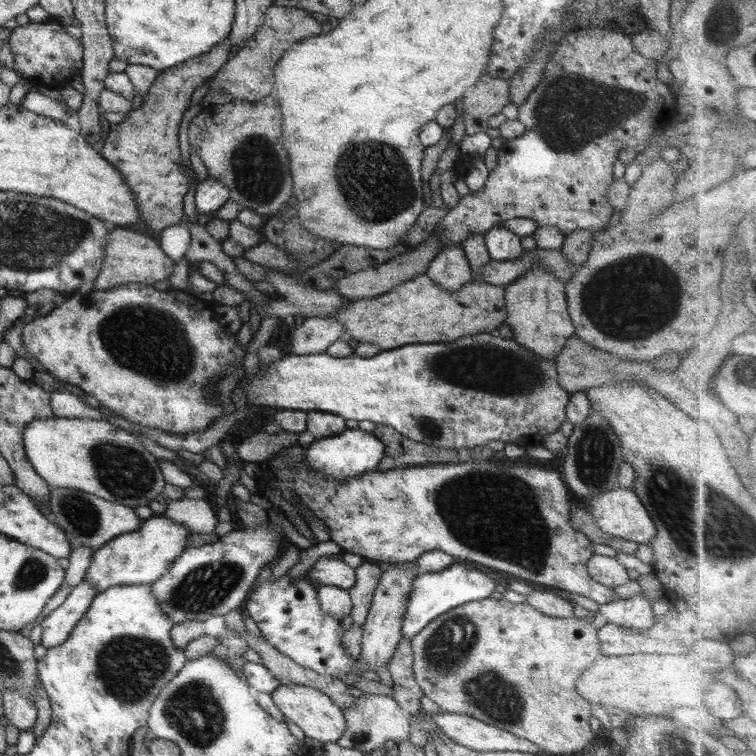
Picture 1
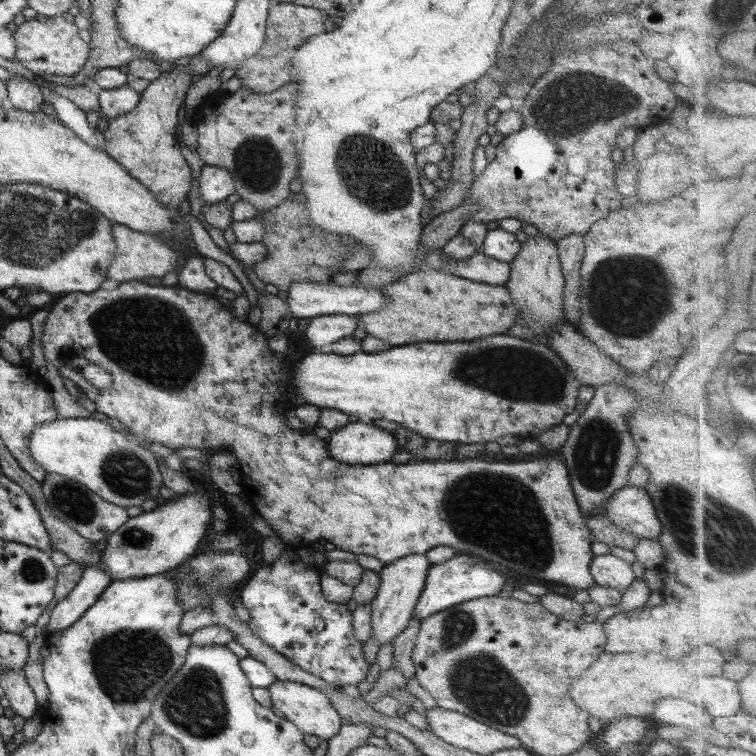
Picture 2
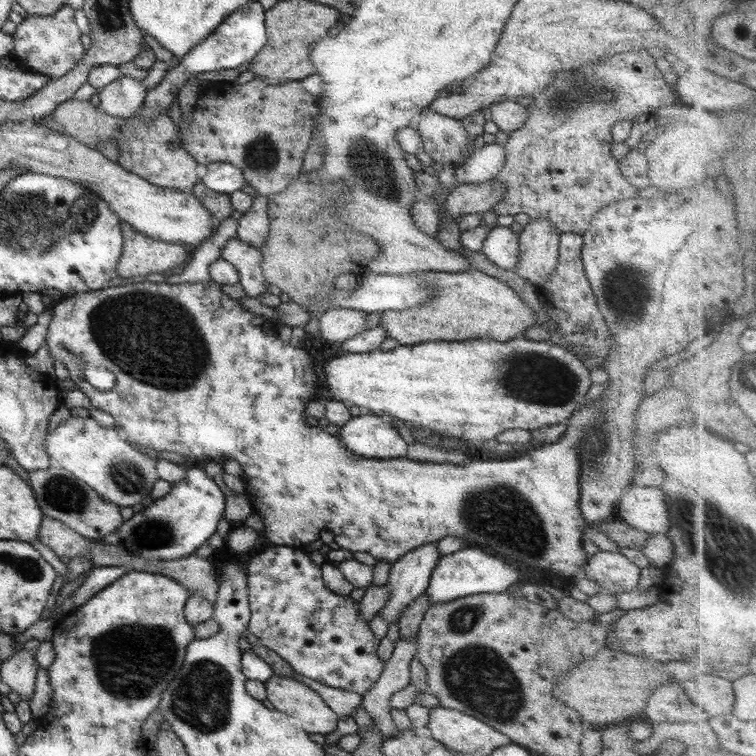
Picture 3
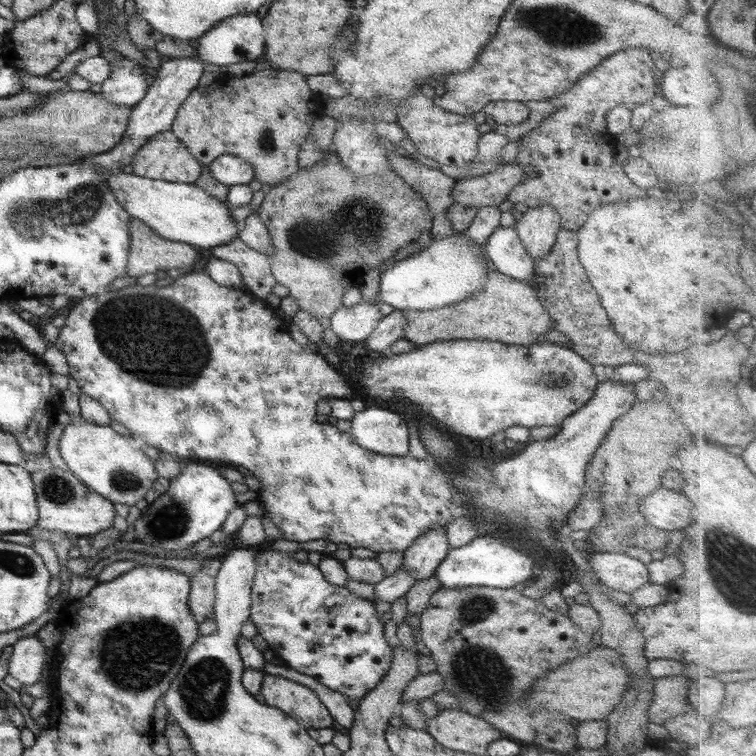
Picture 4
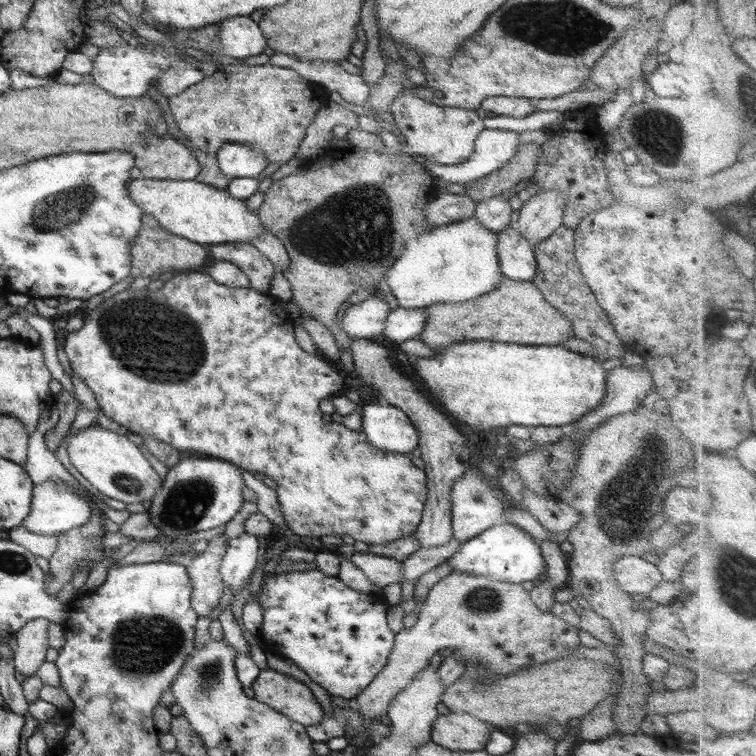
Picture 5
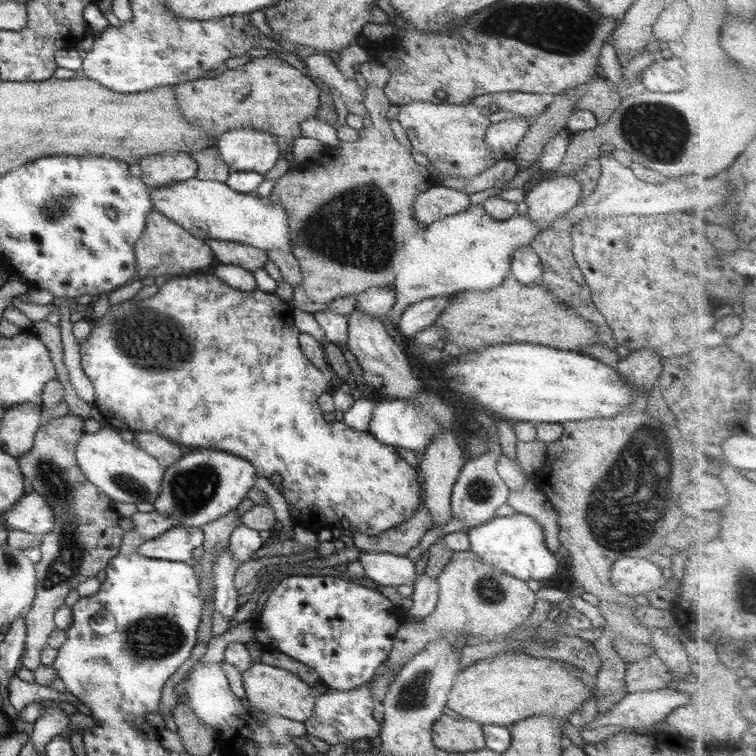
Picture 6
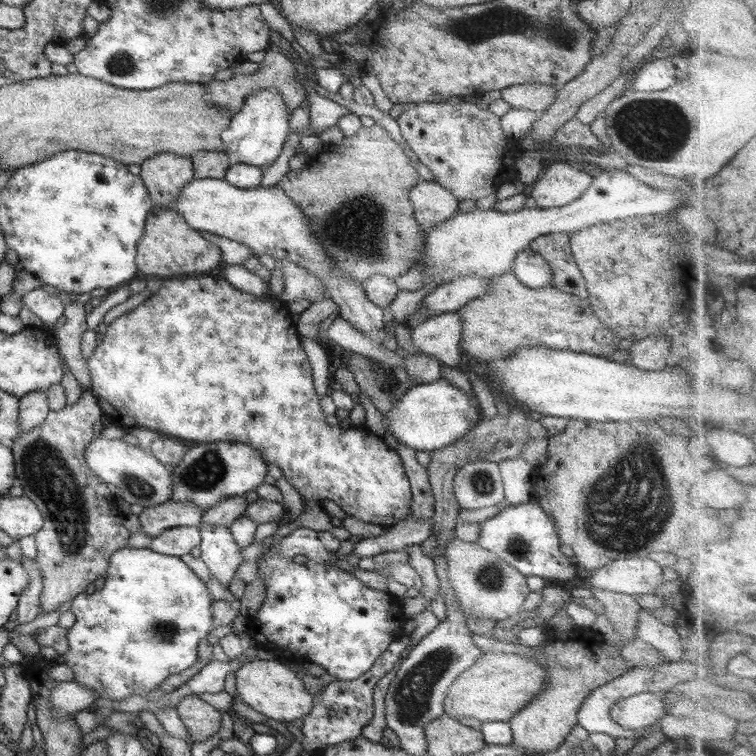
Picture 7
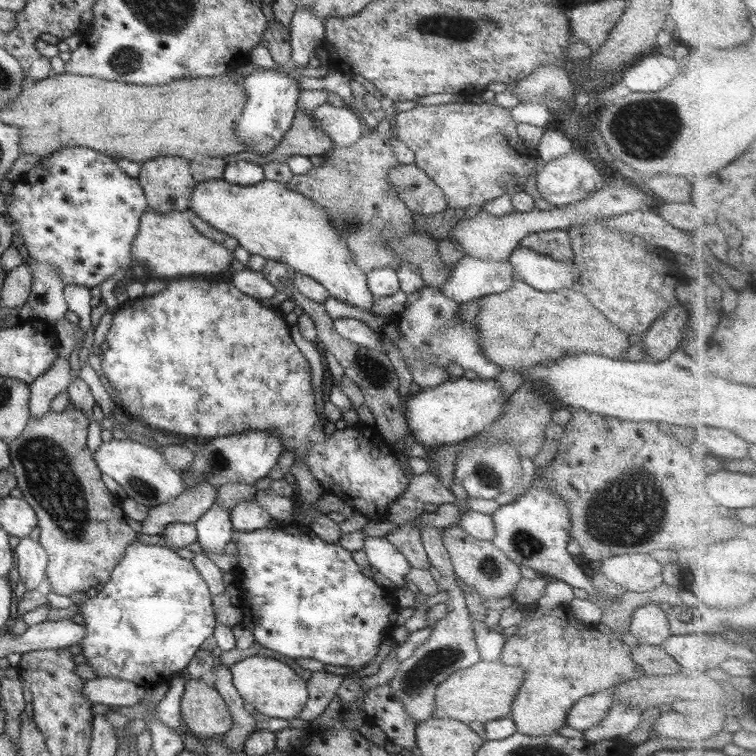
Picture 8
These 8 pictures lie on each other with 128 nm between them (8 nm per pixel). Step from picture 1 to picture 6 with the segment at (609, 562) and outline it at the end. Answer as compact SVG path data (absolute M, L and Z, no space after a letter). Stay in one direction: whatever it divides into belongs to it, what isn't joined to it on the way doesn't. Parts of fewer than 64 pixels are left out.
M620 557L611 566L611 582L614 589L622 596L635 598L637 595L647 595L649 592L666 586L669 578L664 574L664 569L645 558Z

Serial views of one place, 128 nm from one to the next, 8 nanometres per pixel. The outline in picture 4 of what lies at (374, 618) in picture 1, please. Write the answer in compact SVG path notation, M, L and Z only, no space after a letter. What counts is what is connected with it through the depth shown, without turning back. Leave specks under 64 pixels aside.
M444 526L424 532L404 551L402 567L409 570L414 582L422 582L437 572L439 562L446 558L450 549Z

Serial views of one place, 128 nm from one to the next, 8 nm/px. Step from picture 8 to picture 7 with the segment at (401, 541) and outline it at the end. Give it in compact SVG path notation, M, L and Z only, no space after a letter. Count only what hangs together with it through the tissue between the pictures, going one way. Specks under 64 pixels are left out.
M421 544L408 545L405 551L408 552L409 556L407 563L421 576L422 591L420 591L420 596L428 601L434 600L437 593L441 594L442 585L440 585L440 579L435 573L433 558L426 555Z

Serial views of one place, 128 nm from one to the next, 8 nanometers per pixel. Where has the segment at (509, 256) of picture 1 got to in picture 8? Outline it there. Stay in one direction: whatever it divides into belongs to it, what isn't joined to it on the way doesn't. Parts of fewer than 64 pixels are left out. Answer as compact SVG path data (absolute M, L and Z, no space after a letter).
M518 247L509 260L516 279L542 292L558 292L562 288L579 288L580 272L575 263L562 264L550 256Z

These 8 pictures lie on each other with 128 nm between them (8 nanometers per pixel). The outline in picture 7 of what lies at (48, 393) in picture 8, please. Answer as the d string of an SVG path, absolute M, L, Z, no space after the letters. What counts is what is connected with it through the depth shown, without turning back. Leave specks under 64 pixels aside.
M30 391L19 398L18 424L21 434L40 426L49 413L49 400L46 391Z

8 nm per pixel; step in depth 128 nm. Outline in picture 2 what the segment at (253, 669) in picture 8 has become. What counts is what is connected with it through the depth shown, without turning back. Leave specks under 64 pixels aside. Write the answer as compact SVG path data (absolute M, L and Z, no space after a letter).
M276 679L269 687L272 706L285 716L306 736L312 735L320 739L328 740L336 736L343 726L342 717L338 714L330 699L318 689L305 684Z

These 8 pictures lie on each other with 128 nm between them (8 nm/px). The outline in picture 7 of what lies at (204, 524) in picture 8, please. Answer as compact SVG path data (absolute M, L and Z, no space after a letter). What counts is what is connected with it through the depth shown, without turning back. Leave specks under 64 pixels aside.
M199 526L201 541L198 545L201 558L209 572L228 590L234 572L242 564L242 549L236 544L229 528L224 526Z

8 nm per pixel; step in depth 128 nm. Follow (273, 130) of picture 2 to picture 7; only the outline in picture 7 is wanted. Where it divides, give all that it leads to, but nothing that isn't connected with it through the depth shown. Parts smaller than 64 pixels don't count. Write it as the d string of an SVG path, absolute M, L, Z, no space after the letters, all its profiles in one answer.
M270 48L266 51L266 57L264 61L260 63L260 69L250 75L233 75L227 81L218 81L212 79L208 83L204 83L205 89L207 90L206 100L210 102L210 106L218 106L226 116L231 118L234 114L238 114L246 102L246 98L250 93L259 91L262 89L276 89L280 91L284 98L284 104L288 108L288 112L292 114L296 108L304 106L306 98L306 88L294 79L294 64L289 60L278 48Z

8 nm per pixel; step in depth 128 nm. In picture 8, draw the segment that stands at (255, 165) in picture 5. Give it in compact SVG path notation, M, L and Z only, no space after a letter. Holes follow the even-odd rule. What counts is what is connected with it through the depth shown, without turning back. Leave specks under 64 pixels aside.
M262 67L242 78L246 93L246 105L236 121L237 137L245 150L263 155L275 147L285 132L291 127L297 112L297 102L301 88L288 76L289 68L267 69ZM287 71L287 73L285 73Z

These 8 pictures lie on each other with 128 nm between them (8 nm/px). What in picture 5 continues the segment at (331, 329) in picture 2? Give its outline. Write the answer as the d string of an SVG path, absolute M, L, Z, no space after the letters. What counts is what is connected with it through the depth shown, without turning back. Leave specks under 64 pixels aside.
M374 294L363 302L350 305L344 312L340 326L354 339L379 338L389 314L388 303Z

